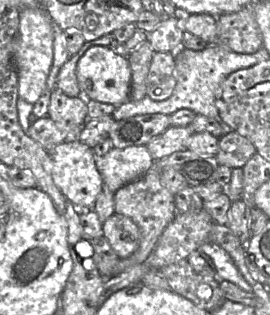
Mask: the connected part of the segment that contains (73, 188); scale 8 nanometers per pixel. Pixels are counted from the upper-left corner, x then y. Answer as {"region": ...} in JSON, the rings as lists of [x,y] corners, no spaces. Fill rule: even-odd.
{"region":[[[80,140],[57,145],[49,151],[53,160],[52,178],[65,197],[79,210],[93,210],[97,196],[103,189],[98,159],[92,148]]]}

